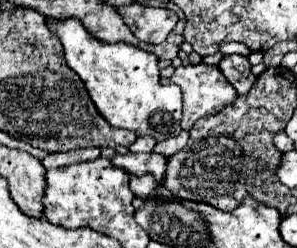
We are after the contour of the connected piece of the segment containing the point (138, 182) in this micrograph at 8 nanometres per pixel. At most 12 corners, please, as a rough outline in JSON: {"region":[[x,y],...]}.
{"region":[[152,174],[130,176],[130,190],[148,198],[162,180],[156,182]]}

